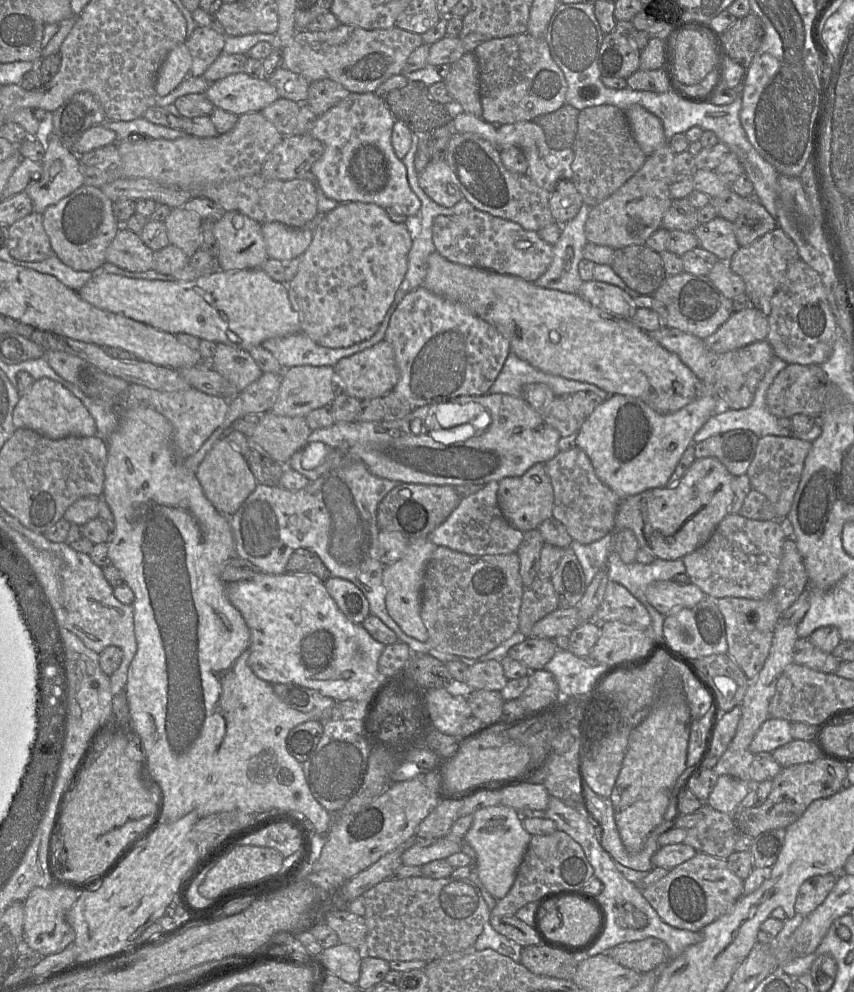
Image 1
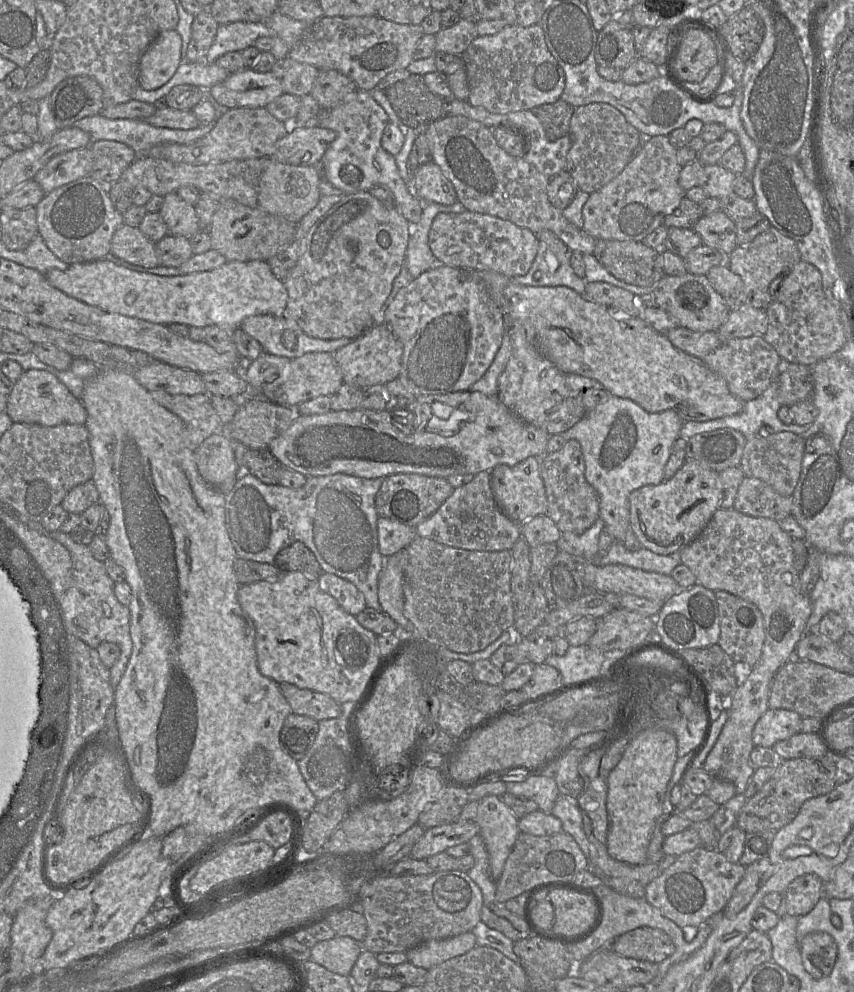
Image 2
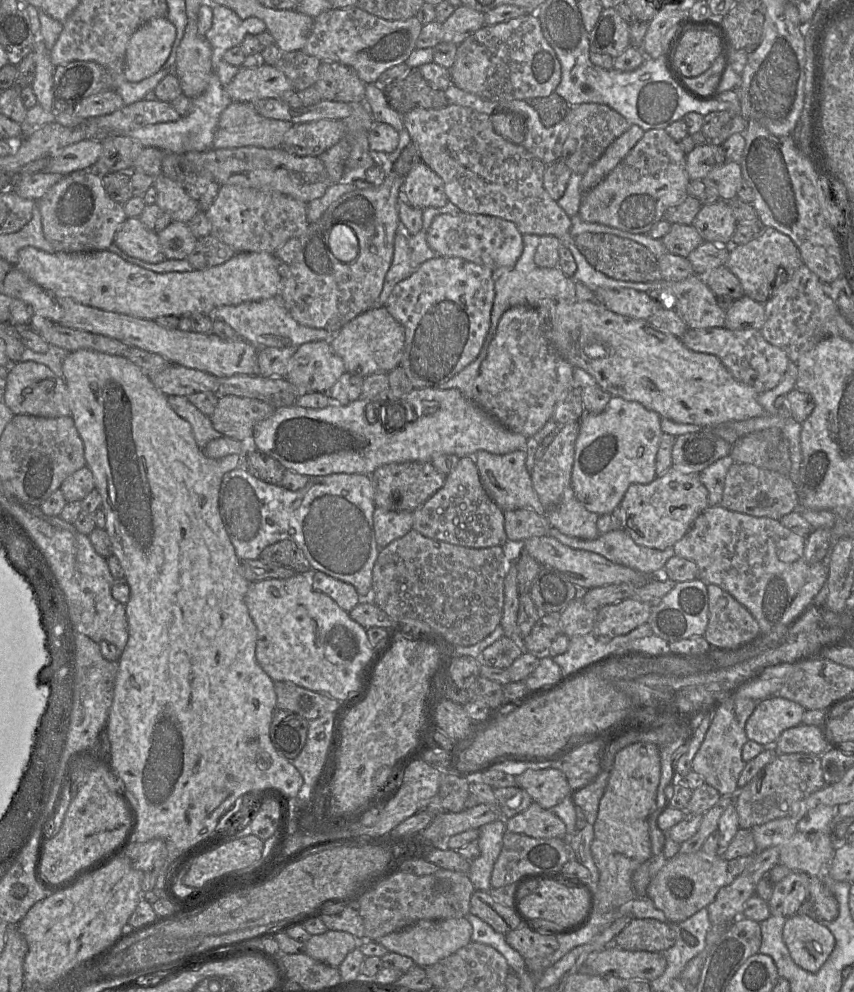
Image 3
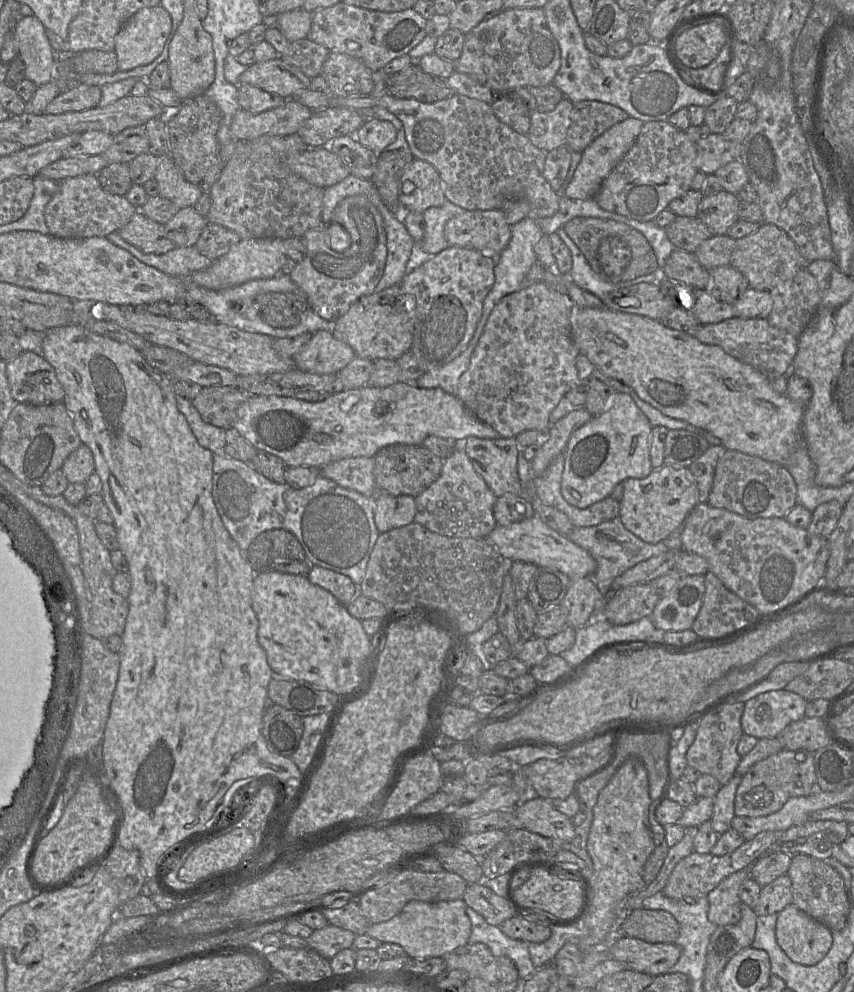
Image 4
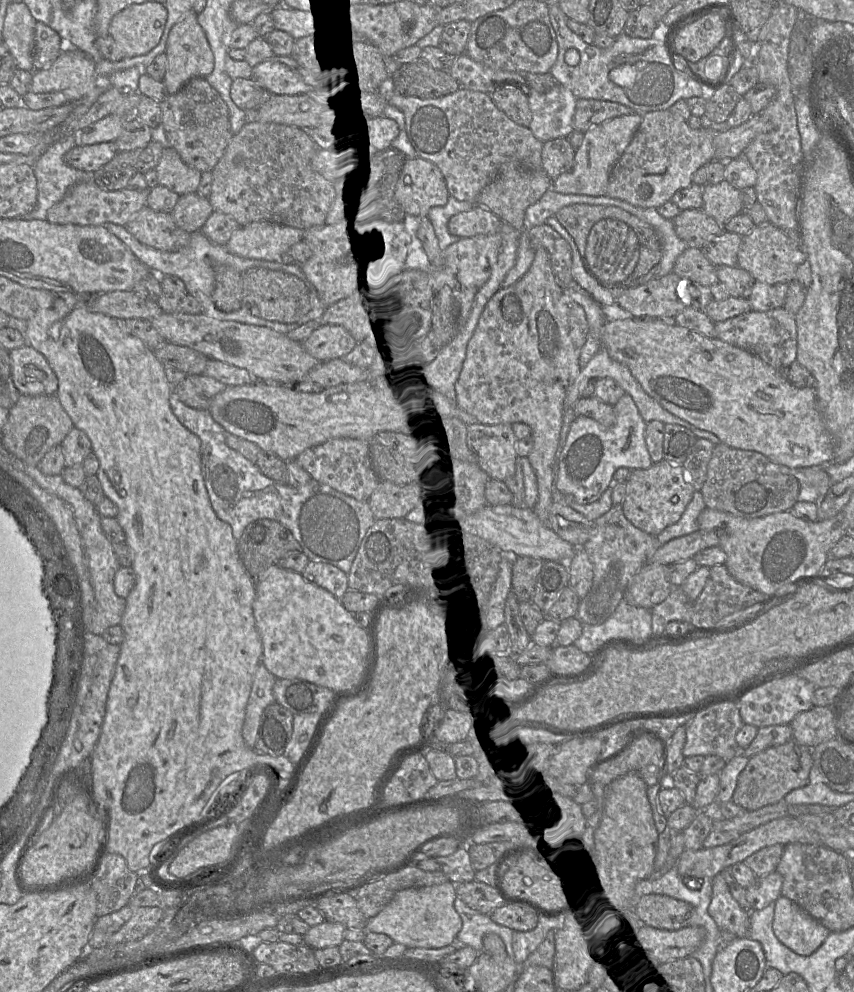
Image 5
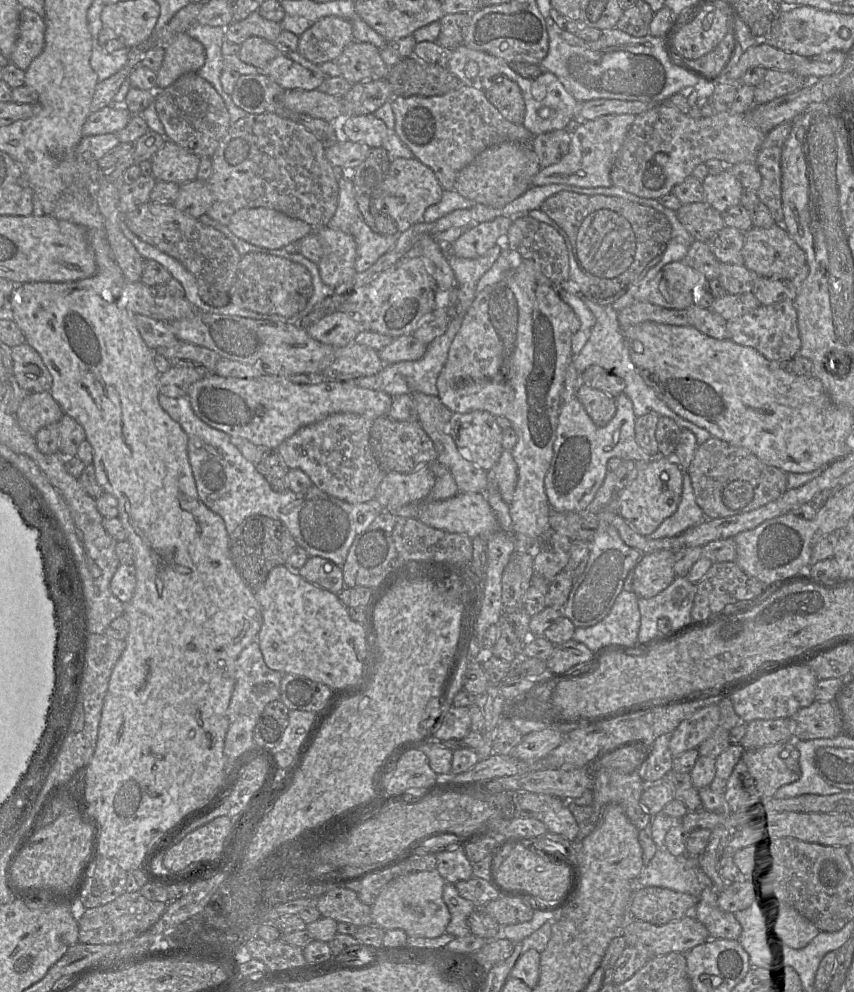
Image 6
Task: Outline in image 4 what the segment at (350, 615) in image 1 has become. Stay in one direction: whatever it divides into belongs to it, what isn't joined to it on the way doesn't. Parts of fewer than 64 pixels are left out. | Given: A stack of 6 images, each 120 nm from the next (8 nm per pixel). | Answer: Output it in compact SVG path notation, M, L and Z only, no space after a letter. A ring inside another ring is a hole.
M311 565L307 578L312 584L329 591L343 605L354 600L355 583L346 575L321 566Z

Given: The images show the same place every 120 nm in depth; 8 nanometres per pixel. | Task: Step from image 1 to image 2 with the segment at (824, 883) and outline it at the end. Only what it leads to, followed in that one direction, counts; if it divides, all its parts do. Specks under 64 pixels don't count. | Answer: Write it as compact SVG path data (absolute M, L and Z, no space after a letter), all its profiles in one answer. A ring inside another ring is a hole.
M804 874L794 879L783 893L779 917L802 916L809 913L823 895L824 882L816 874Z

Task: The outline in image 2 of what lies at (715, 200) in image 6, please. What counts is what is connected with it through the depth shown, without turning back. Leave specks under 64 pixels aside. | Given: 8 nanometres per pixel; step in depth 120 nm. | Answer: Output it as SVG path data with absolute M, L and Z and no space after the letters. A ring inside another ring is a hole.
M722 210L701 216L694 225L702 244L715 248L725 257L739 246L736 238L736 222Z

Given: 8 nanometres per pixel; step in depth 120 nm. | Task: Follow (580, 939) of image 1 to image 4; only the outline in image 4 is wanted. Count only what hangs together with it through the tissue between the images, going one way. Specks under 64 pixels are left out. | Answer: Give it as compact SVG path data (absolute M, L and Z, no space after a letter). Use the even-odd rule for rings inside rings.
M542 868L530 871L528 880L514 889L513 896L519 908L537 912L545 920L572 920L583 901L578 881L560 878Z

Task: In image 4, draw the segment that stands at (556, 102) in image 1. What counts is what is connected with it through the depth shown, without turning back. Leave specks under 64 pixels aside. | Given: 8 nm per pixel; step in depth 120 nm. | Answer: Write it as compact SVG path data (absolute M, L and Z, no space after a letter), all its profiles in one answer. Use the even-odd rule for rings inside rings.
M543 8L506 9L484 21L465 35L463 50L455 62L455 71L466 74L481 85L503 96L521 87L541 87L553 83L561 65L561 51L552 35Z

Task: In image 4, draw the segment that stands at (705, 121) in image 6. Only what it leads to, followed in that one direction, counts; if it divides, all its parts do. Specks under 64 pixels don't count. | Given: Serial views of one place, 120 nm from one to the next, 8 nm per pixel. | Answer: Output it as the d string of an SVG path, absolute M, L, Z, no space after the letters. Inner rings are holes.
M668 121L646 122L630 150L602 182L594 200L606 211L639 222L654 221L674 199L681 197L691 189L692 180L699 171L696 167L696 158L696 142L692 142L685 131L676 128Z

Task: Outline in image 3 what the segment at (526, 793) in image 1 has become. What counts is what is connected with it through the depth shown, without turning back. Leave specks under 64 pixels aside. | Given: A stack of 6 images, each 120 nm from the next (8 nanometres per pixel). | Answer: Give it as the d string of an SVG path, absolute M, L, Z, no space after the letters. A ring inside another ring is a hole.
M554 768L527 769L521 775L515 776L515 782L534 802L548 810L572 795L565 774Z

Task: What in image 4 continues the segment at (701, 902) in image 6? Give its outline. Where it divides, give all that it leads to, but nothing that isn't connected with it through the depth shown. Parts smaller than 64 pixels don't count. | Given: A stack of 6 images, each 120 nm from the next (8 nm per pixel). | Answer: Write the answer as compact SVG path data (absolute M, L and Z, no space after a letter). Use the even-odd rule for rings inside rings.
M749 868L739 870L724 878L708 895L707 918L717 926L733 925L741 919L739 889L750 877Z

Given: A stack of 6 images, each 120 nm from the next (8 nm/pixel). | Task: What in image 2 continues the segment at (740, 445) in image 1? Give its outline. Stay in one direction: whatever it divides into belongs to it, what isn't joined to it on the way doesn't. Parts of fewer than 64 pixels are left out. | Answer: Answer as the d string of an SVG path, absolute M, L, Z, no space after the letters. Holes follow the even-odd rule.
M731 428L699 433L687 440L686 460L700 461L721 472L740 465L747 441L743 433Z

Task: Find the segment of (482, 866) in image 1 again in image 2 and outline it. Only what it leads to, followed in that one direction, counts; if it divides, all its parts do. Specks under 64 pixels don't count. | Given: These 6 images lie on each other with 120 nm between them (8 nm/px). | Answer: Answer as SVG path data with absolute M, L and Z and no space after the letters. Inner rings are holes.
M485 796L478 801L476 823L489 855L489 873L495 882L500 879L520 833L518 820L501 797Z

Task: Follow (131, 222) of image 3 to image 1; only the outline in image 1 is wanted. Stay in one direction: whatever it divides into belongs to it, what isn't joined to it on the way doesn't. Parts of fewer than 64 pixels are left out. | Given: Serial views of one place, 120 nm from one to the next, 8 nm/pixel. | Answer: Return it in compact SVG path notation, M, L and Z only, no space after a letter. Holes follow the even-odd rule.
M121 227L106 249L106 262L130 272L145 272L154 270L154 251L141 239L140 235Z

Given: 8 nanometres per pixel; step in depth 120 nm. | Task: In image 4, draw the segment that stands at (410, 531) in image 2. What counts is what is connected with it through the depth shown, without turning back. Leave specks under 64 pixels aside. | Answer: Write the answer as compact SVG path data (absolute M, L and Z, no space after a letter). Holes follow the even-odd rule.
M377 492L375 500L374 521L380 533L414 522L415 497L409 495L393 496L384 492Z

